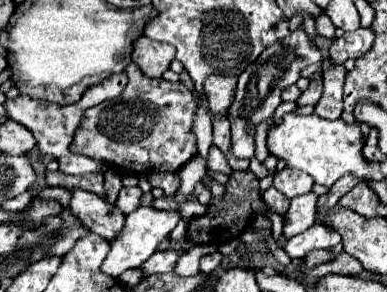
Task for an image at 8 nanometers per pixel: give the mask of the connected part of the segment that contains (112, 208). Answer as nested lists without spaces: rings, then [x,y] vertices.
[[[72,190],[70,208],[90,232],[104,236],[106,240],[114,240],[124,230],[126,216],[116,208],[116,204],[108,204],[92,192]]]

